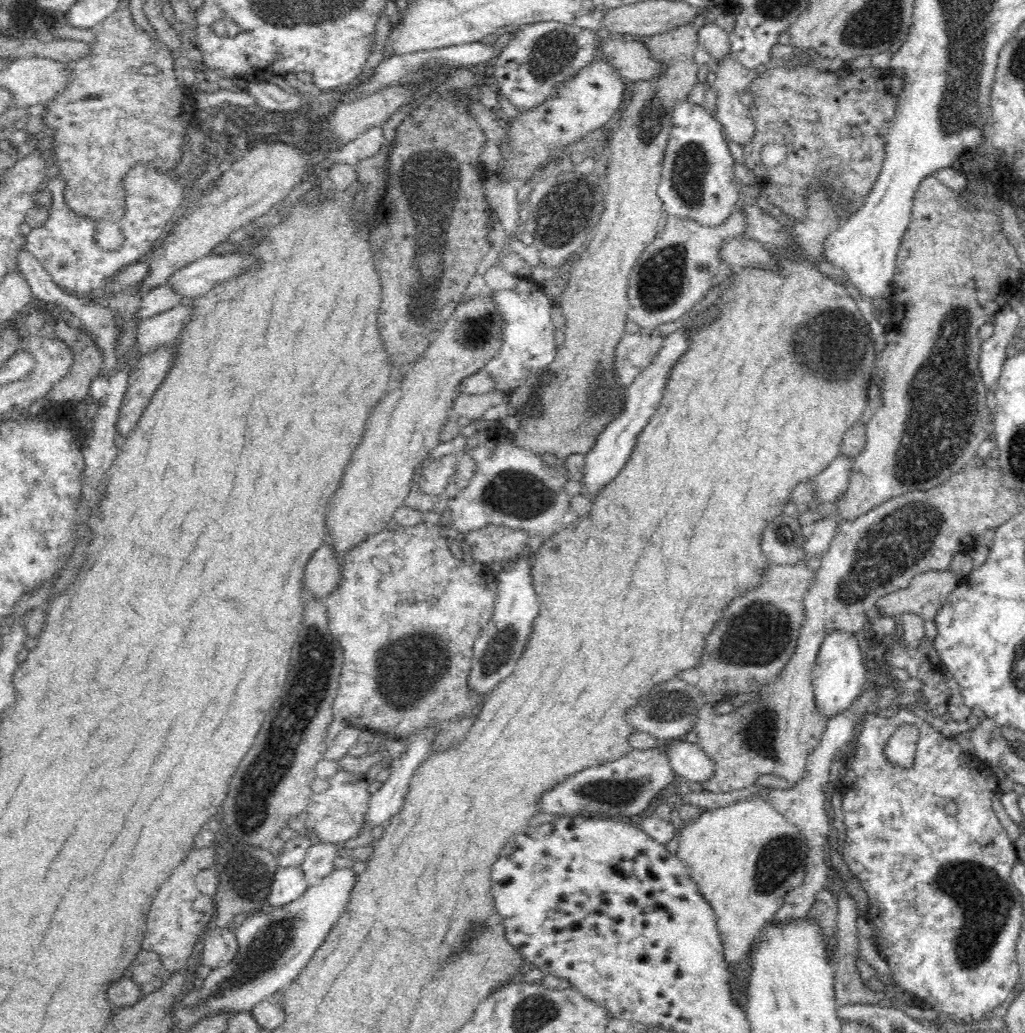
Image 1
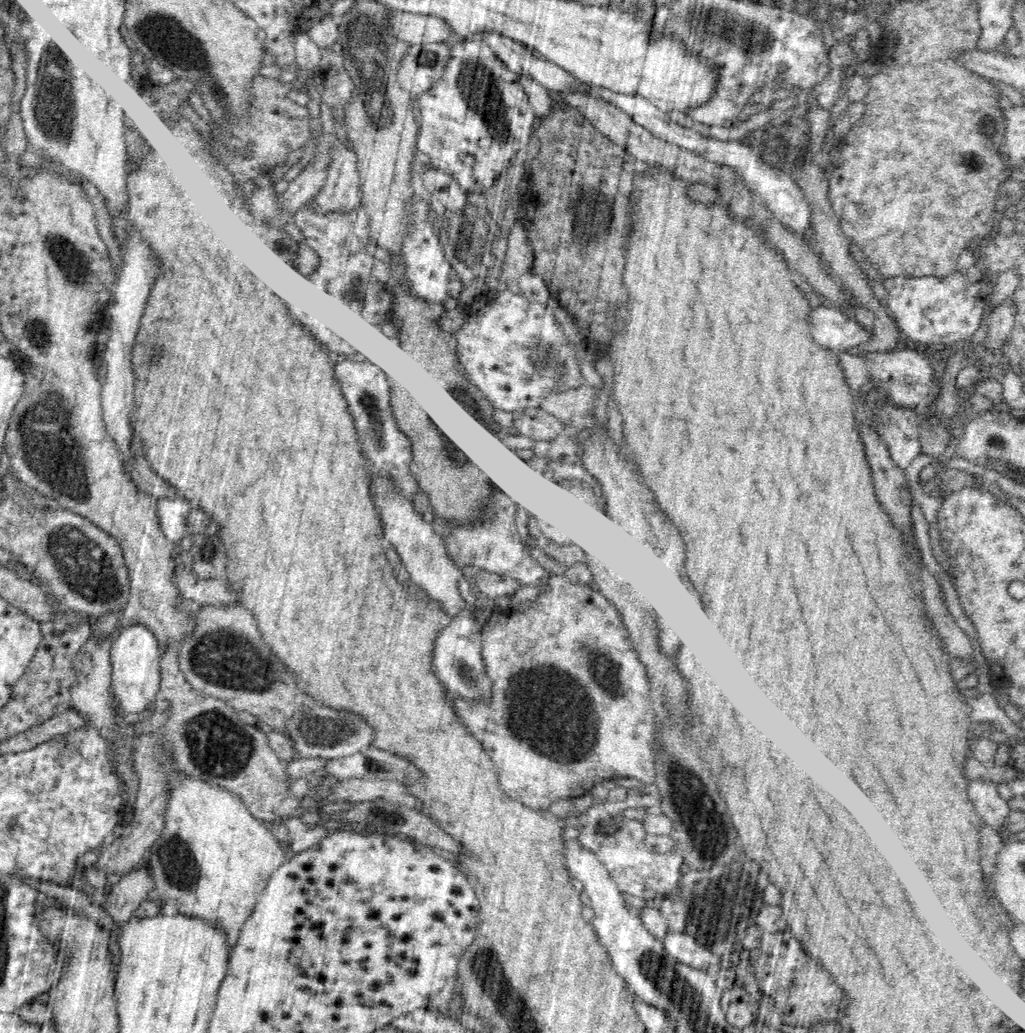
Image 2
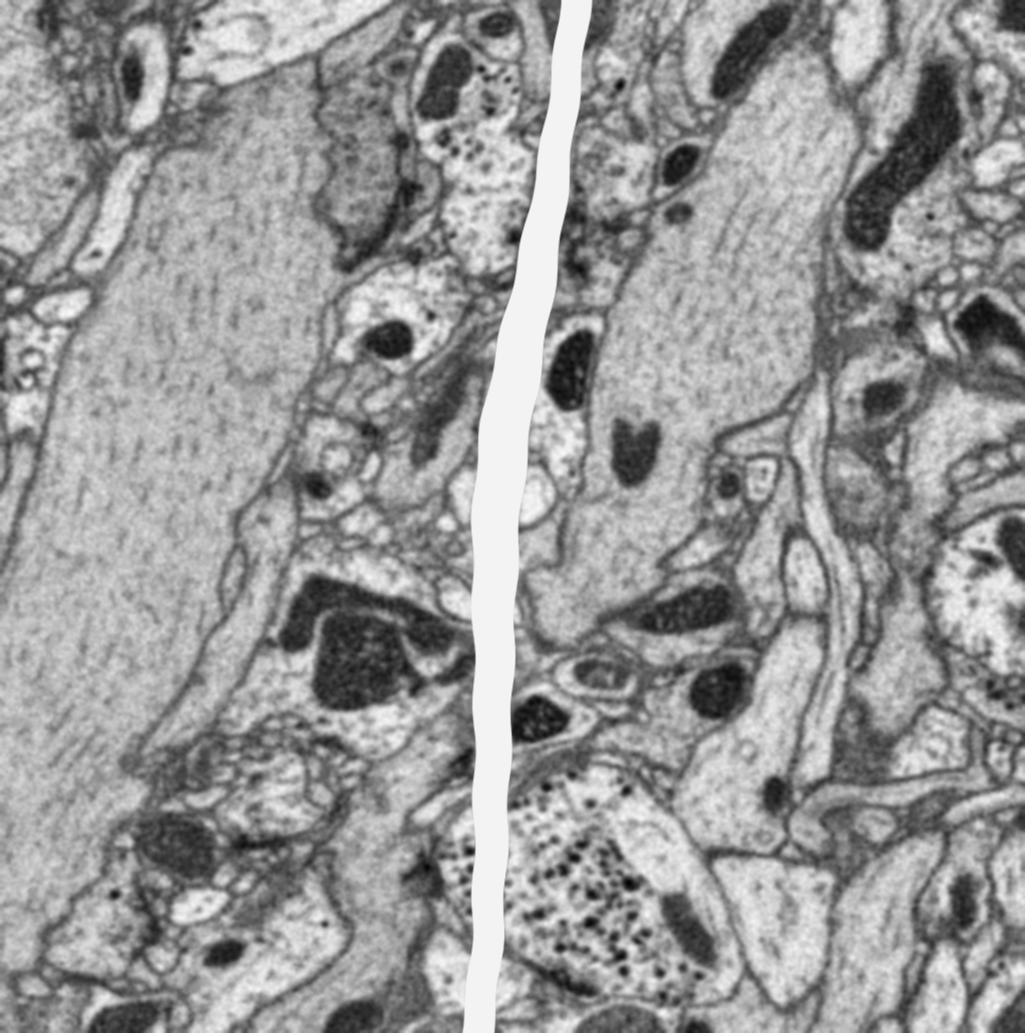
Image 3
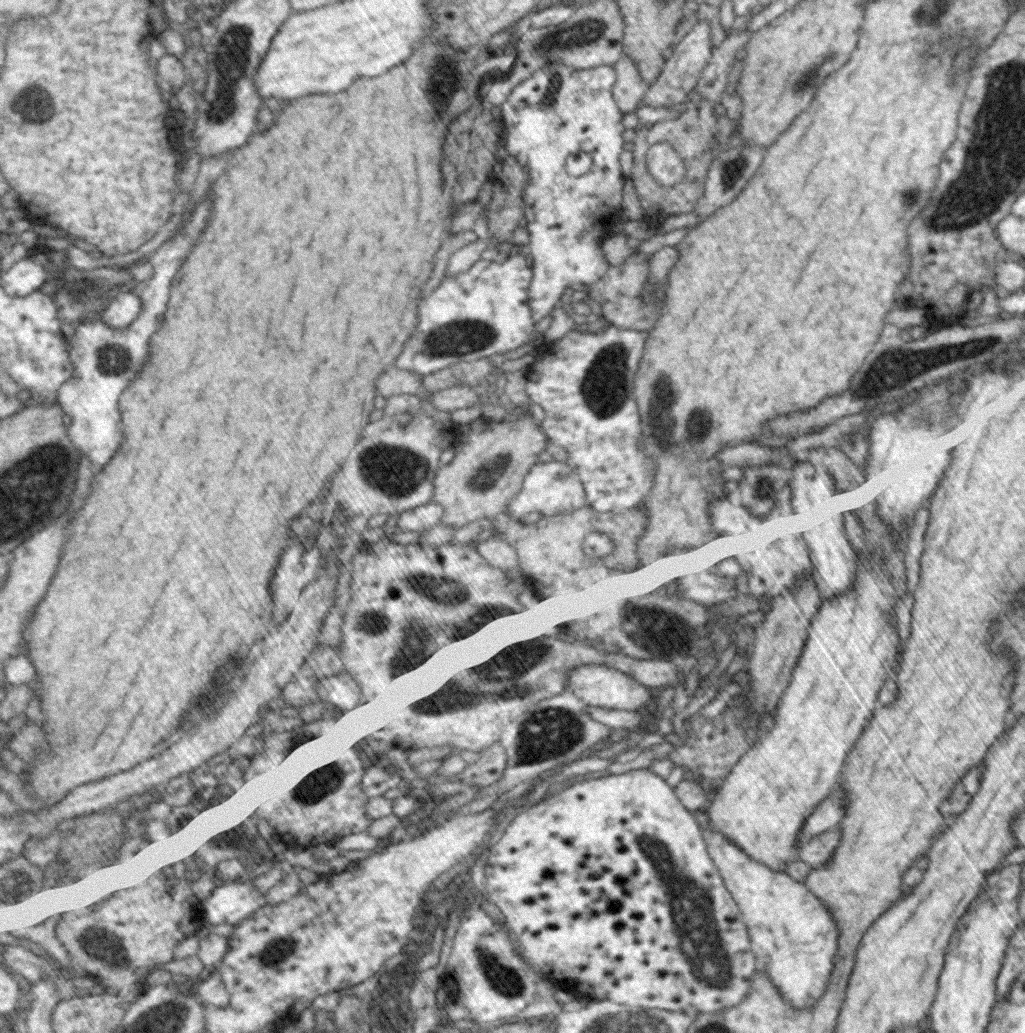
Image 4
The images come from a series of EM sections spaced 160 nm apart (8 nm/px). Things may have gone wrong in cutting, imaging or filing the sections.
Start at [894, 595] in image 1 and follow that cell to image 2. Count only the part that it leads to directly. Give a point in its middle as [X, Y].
[29, 598]

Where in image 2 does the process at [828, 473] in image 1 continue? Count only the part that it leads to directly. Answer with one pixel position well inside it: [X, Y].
[172, 514]

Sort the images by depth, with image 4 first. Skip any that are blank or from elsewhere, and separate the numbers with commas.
4, 3, 2, 1

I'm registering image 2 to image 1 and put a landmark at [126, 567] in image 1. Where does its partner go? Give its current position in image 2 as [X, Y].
[868, 615]

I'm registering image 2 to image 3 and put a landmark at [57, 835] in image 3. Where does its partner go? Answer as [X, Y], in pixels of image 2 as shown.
[853, 884]

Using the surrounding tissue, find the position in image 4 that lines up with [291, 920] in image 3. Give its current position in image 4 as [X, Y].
[343, 919]

